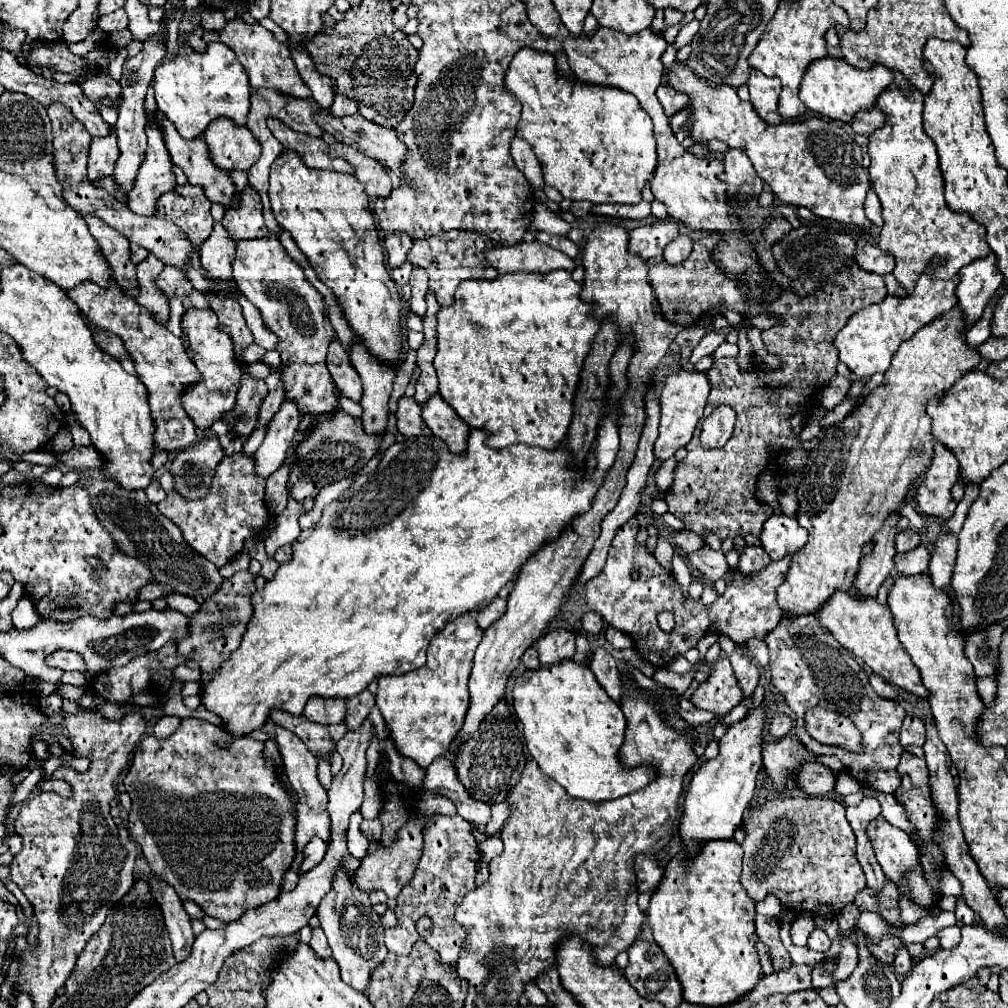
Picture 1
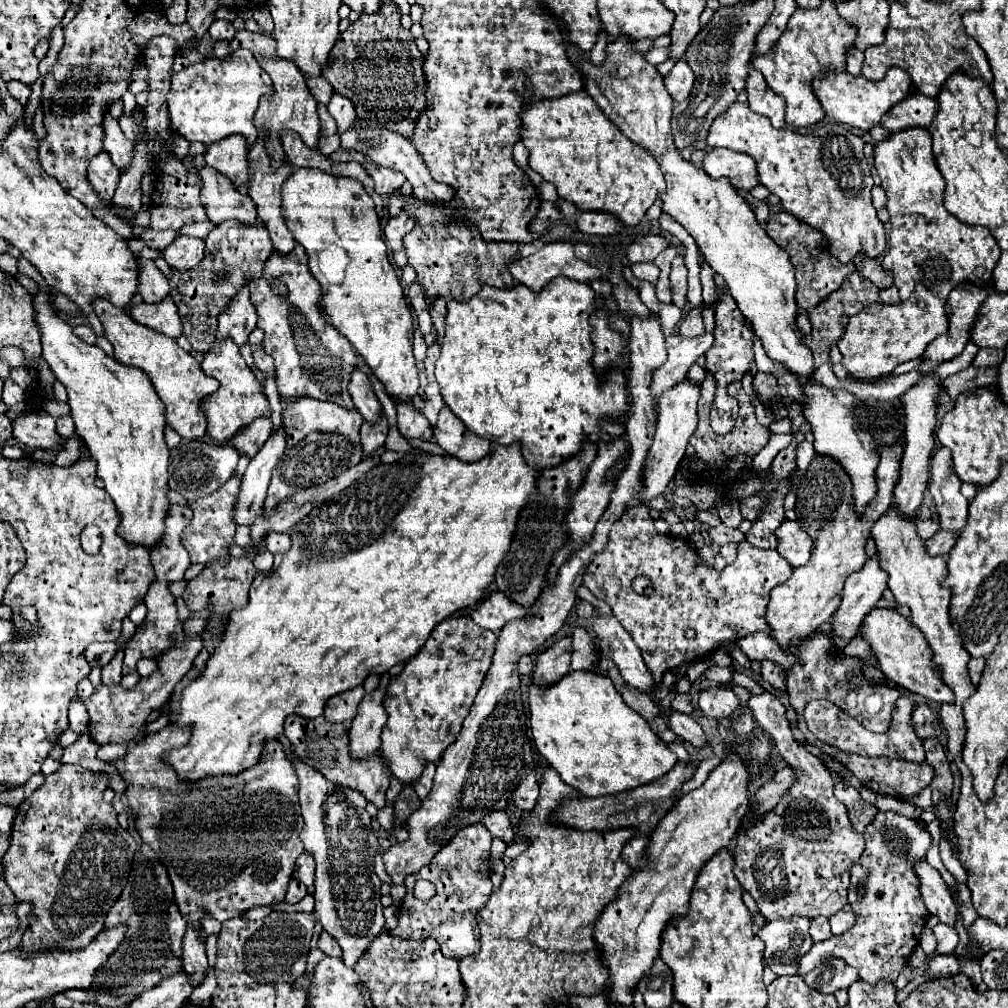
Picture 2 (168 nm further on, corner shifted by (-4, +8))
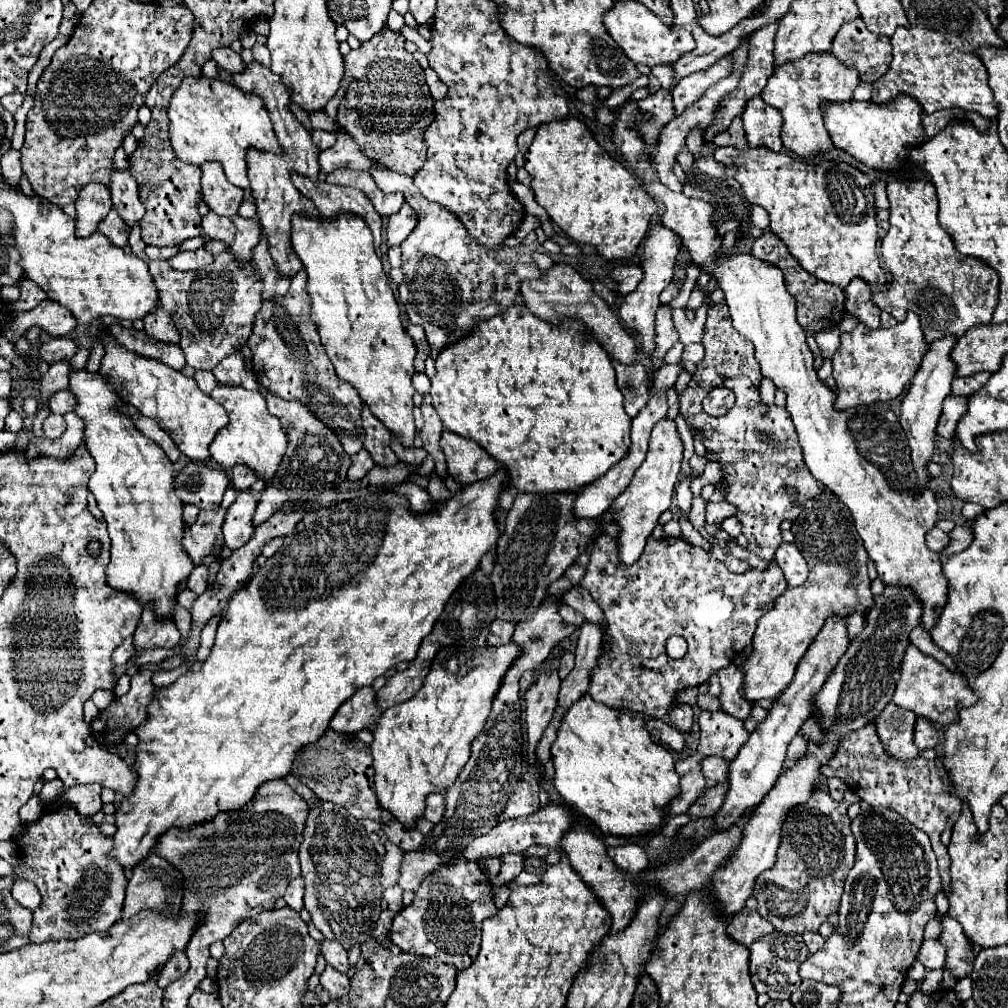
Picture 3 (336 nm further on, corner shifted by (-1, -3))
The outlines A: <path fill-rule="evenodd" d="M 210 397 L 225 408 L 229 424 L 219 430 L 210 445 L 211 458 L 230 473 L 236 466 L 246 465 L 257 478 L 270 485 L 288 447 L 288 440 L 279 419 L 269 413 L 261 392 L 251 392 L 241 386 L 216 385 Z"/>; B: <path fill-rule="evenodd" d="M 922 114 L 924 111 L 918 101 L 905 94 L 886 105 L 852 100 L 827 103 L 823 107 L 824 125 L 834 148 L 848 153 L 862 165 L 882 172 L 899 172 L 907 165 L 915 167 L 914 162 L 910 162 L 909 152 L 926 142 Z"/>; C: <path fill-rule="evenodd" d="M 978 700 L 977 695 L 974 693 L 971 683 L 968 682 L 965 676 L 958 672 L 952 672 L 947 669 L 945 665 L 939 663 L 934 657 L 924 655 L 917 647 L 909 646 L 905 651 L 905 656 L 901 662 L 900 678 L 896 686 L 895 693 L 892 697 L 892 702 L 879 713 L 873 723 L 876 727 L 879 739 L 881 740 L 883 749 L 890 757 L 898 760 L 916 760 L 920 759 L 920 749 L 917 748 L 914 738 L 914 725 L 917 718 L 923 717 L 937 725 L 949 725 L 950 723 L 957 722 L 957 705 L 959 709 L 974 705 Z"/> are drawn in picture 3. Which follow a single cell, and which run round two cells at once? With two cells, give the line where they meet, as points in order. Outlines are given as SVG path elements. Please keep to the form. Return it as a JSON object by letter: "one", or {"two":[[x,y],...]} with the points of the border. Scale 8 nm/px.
{"A":"one","B":"one","C":{"two":[[891,702],[910,709],[918,717]]}}

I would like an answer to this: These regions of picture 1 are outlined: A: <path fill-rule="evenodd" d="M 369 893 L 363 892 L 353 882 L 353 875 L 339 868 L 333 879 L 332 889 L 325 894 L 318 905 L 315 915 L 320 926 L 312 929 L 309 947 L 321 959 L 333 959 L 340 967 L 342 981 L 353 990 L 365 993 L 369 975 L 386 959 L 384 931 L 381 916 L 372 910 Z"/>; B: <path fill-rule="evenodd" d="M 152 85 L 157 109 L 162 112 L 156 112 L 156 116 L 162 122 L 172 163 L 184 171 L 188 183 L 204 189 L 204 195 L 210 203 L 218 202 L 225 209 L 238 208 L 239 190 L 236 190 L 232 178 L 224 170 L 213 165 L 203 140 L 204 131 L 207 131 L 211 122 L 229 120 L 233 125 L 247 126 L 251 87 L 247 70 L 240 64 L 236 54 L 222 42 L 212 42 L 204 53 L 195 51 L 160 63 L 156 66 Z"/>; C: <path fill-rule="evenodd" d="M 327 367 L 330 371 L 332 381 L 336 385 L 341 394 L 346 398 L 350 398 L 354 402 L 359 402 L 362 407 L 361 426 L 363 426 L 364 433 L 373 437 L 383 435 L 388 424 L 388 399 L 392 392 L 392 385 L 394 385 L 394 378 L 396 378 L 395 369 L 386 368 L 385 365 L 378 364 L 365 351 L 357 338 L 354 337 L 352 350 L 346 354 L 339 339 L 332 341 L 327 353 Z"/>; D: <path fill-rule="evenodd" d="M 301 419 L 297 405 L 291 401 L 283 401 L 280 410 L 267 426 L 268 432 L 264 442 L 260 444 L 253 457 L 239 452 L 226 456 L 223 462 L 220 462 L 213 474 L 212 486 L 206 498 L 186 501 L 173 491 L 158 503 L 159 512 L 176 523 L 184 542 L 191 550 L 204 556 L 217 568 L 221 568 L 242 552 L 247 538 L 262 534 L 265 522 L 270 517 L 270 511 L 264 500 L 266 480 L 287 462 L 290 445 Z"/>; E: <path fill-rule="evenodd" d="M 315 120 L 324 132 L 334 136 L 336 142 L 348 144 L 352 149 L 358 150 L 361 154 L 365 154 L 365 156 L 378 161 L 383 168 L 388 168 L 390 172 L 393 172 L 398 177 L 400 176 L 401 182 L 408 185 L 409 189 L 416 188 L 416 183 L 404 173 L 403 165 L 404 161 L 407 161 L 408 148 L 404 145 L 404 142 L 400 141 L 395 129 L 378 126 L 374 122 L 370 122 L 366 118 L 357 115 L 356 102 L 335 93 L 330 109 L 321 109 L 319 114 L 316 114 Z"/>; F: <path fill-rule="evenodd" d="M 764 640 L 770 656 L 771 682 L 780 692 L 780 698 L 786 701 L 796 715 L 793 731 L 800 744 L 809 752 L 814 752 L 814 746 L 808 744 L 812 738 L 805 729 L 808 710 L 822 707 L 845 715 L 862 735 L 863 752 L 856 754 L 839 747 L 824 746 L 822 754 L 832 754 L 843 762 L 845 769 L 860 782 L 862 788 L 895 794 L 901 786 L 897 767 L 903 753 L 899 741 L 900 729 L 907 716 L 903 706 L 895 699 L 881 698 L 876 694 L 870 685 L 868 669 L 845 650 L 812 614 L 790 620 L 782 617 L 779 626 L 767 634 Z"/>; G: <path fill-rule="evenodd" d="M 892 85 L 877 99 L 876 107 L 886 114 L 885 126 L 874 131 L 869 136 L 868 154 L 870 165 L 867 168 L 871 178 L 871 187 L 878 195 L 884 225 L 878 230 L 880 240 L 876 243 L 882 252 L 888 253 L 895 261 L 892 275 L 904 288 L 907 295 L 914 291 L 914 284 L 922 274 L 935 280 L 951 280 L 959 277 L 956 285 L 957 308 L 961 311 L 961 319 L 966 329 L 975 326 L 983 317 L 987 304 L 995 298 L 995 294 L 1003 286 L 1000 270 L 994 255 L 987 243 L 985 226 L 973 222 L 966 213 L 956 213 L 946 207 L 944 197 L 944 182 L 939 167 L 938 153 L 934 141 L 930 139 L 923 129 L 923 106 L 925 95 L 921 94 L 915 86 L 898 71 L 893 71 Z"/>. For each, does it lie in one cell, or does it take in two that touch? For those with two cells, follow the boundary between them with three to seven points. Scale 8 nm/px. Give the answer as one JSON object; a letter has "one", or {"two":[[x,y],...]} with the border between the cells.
{"A":{"two":[[318,928],[323,932],[333,958]]},"B":{"two":[[163,113],[176,131],[186,140],[193,140],[199,136],[202,137]]},"C":{"two":[[349,355],[348,359],[356,370],[362,384],[362,395],[359,402]]},"D":{"two":[[253,457],[254,473],[265,480]]},"E":{"two":[[329,109],[328,112],[334,117],[356,115]]},"F":"one","G":{"two":[[991,253],[966,264],[958,272],[958,275]]}}

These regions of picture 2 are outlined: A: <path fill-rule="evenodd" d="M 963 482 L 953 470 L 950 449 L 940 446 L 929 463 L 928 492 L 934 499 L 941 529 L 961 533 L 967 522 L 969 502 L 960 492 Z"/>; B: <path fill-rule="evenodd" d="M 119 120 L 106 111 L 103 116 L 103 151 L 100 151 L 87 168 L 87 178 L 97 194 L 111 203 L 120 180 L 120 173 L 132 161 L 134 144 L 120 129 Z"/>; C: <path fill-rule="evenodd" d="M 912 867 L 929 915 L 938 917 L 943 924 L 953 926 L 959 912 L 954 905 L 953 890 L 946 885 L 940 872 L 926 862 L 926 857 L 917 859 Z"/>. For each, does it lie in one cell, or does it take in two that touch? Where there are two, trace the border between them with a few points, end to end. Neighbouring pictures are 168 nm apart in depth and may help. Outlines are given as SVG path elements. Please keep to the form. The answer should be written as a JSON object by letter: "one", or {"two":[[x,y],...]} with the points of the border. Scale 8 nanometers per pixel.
{"A":"one","B":{"two":[[103,151],[108,154],[112,163],[120,171]]},"C":"one"}

